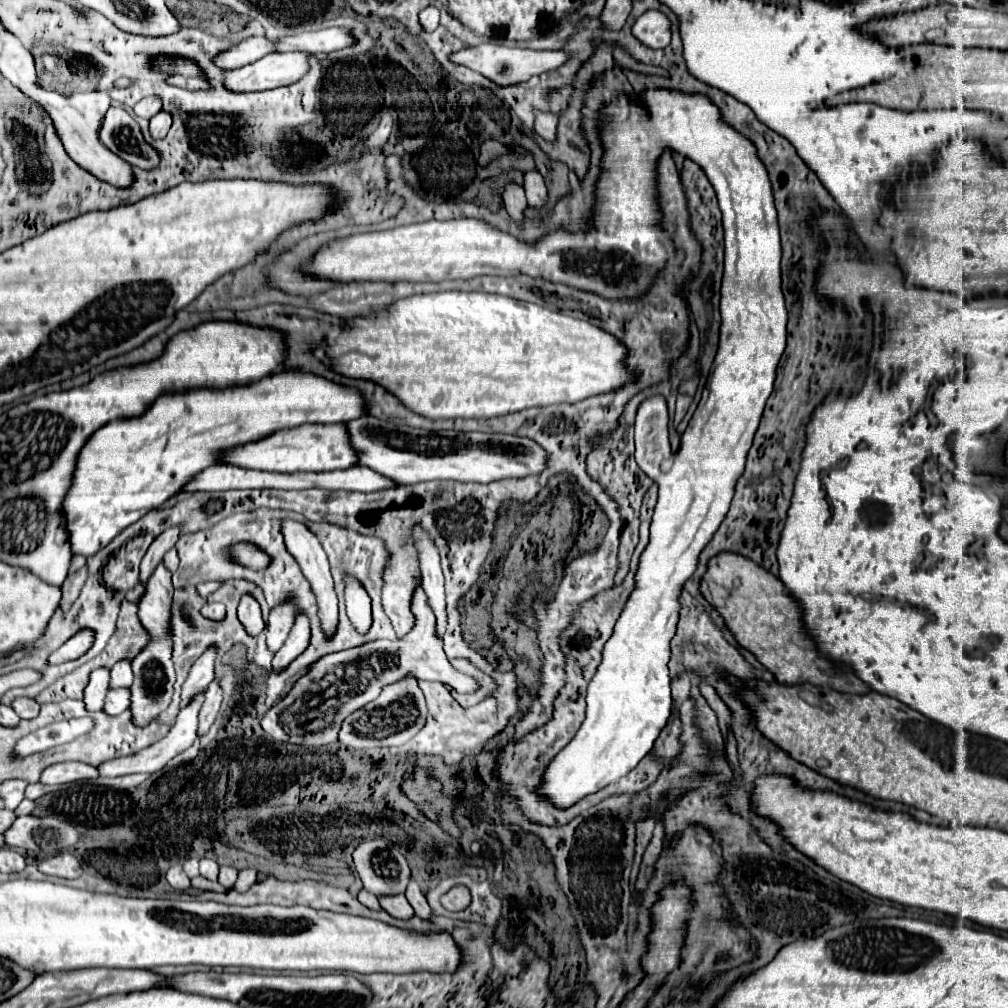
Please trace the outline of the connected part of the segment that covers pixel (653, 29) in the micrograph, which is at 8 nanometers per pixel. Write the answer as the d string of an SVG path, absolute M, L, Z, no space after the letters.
M648 10L646 14L642 14L636 20L632 34L638 36L638 40L650 48L666 48L672 38L670 26L672 26L672 22L668 20L668 16L664 12Z

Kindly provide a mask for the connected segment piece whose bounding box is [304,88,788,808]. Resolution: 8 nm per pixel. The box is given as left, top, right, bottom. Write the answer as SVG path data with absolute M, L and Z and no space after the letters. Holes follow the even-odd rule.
M648 88L644 90L642 94L638 94L636 98L632 98L630 94L626 92L618 92L618 94L610 94L610 102L600 110L600 122L598 122L598 130L600 130L600 140L602 140L602 148L604 148L604 154L600 158L600 176L598 176L598 182L596 182L596 202L594 202L594 208L592 208L592 216L588 220L590 229L587 231L580 231L578 233L570 233L568 231L559 229L554 233L546 234L542 238L538 238L536 242L528 244L528 242L522 242L518 238L514 238L512 234L508 232L502 232L494 226L490 226L488 222L484 220L476 220L476 218L458 218L458 220L446 220L446 222L438 222L438 220L430 220L430 222L422 222L422 224L410 224L410 226L400 226L400 228L394 228L394 230L386 230L386 232L372 232L372 234L356 234L356 236L350 236L350 238L344 238L344 240L334 240L330 244L326 244L324 248L318 250L318 254L314 256L314 260L310 264L304 266L304 270L312 272L314 276L322 276L322 278L330 278L330 280L338 280L338 282L400 282L400 280L408 280L408 282L442 282L442 280L472 280L472 278L478 278L478 276L516 276L516 274L526 274L530 278L542 278L542 280L548 280L552 284L564 284L564 286L570 286L574 290L580 290L580 292L588 292L588 294L596 294L604 300L610 300L610 302L626 302L626 304L640 305L643 302L643 296L647 294L655 279L662 276L662 271L667 261L672 257L673 253L676 252L676 246L674 246L674 240L670 236L668 230L662 228L661 220L662 210L660 210L660 202L658 202L658 160L662 156L664 150L672 150L672 152L678 152L678 154L684 154L686 158L694 160L708 176L710 184L714 186L714 190L718 192L718 202L720 202L720 210L722 210L722 224L724 228L724 273L722 278L722 286L720 290L720 313L721 313L721 326L720 336L718 342L718 354L716 354L716 360L712 364L712 370L710 370L710 376L708 376L708 382L704 386L704 392L702 392L702 400L686 428L686 432L682 434L680 438L680 448L674 452L674 458L670 458L670 470L644 470L658 486L660 486L660 492L658 492L658 504L654 508L654 516L652 516L652 524L650 524L650 542L646 546L646 550L642 552L640 556L640 562L638 562L638 570L636 570L636 584L634 584L634 590L630 594L630 598L626 600L624 604L624 610L614 626L614 634L610 636L610 640L606 642L604 646L604 652L602 652L602 662L594 674L594 678L590 680L590 686L588 686L588 696L586 696L586 702L588 702L588 710L586 710L586 720L582 724L582 728L578 730L578 734L574 736L574 740L550 762L550 766L546 768L546 774L544 774L544 782L542 786L538 788L540 794L548 796L550 802L554 802L558 808L568 808L572 804L576 804L578 800L582 800L584 796L592 794L592 792L598 792L600 788L616 782L618 778L626 776L632 768L636 768L636 764L652 750L654 746L654 740L658 738L658 734L662 732L662 728L666 726L668 718L670 718L670 712L672 712L672 694L670 694L670 670L668 670L668 662L670 662L670 640L674 638L676 634L676 626L678 626L678 614L680 614L680 594L682 594L682 588L686 584L686 580L692 578L692 574L696 572L696 566L698 566L698 554L706 548L706 544L712 540L712 536L716 534L718 526L722 524L722 520L726 518L726 512L730 508L730 502L734 498L734 488L736 488L736 480L742 476L742 473L746 464L746 457L750 447L752 446L754 434L758 430L758 424L760 424L760 418L762 418L762 410L764 410L764 404L768 400L768 396L772 394L772 384L774 384L774 378L776 378L776 366L778 366L778 360L780 360L785 348L787 331L786 325L788 322L788 311L786 304L784 304L784 294L782 294L782 278L780 278L780 234L778 234L778 216L776 216L776 208L774 208L774 196L772 196L772 184L770 184L770 178L766 174L766 166L762 160L758 160L758 154L756 154L756 146L744 136L740 134L738 130L734 130L730 124L724 122L718 106L706 96L706 94L688 94L688 92L680 92L680 90L670 90L670 88ZM638 242L638 250L630 250L630 244L634 246ZM614 253L623 253L623 256L616 258L623 258L624 265L629 266L629 274L598 274L598 270L602 270L602 262L614 262Z

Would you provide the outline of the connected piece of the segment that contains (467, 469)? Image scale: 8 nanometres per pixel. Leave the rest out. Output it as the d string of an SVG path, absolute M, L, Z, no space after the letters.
M374 416L348 422L354 446L362 454L362 464L394 478L398 484L418 484L428 480L458 480L490 484L504 478L538 476L548 468L548 452L532 438L496 432L458 432L458 430L420 430L396 426Z

